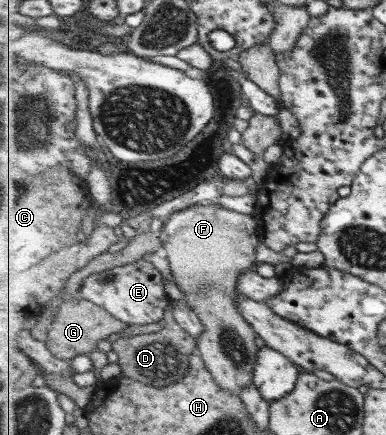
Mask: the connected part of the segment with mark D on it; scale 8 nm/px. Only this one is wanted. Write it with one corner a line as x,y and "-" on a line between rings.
169,319
160,331
116,339
113,350
126,377
130,377
152,388
166,388
179,383
189,372
190,357
198,351
197,338

